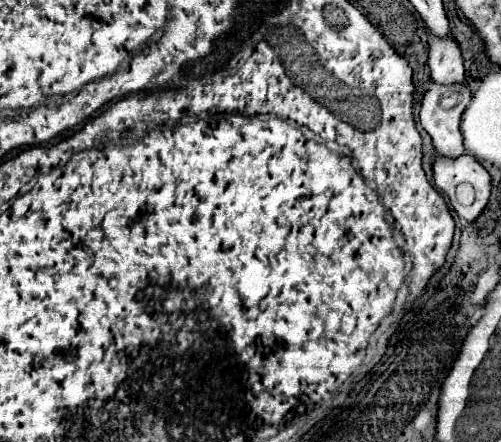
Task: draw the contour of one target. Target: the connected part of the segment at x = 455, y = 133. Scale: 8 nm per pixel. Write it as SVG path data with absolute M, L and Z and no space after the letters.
M428 83L428 89L422 95L422 105L420 105L420 123L422 127L430 133L434 139L434 147L440 155L454 157L464 153L462 145L462 135L460 135L460 115L470 103L472 93L468 83L452 83L452 85L442 85L442 83Z

